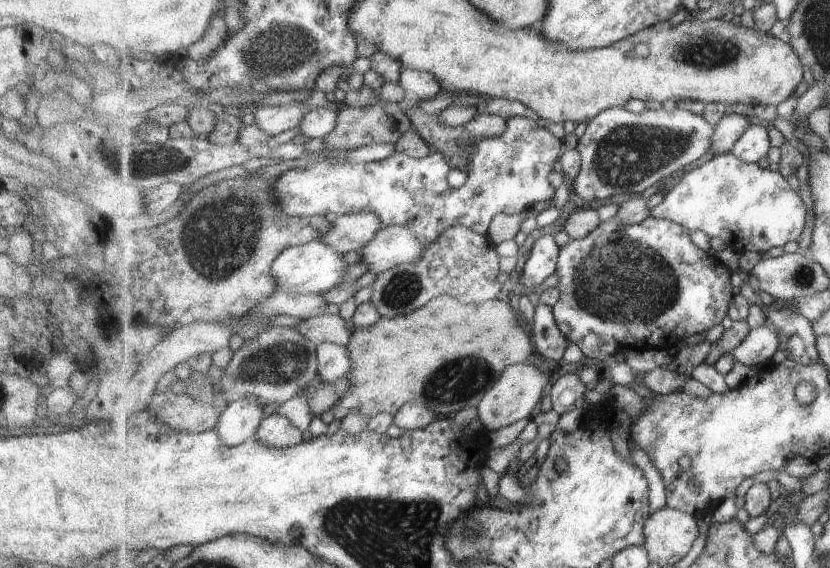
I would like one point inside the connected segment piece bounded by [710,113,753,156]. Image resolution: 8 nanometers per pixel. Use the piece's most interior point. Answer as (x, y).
(731, 127)

